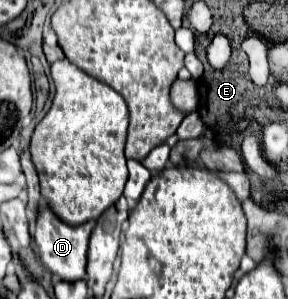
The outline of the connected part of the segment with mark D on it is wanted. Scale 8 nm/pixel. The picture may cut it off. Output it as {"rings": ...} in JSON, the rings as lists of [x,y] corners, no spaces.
{"rings":[[[50,207],[38,209],[36,223],[34,223],[34,241],[38,243],[38,257],[40,261],[56,273],[64,281],[78,281],[86,277],[86,253],[88,253],[88,239],[92,229],[96,227],[96,221],[86,221],[82,225],[68,225],[60,221]]]}

